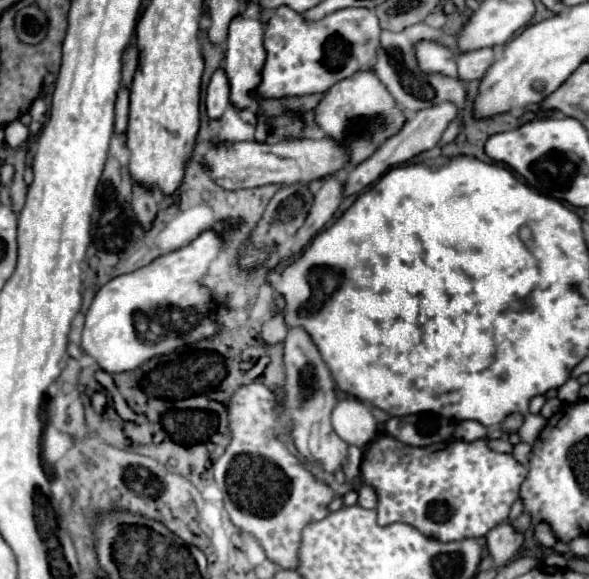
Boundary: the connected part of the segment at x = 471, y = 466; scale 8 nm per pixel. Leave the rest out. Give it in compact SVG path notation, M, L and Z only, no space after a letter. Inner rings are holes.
M378 432L364 450L360 480L378 494L378 524L396 522L418 528L426 538L456 542L462 538L482 538L508 518L518 488L528 468L510 454L488 448L486 440L450 440L446 448L414 448L390 434Z

